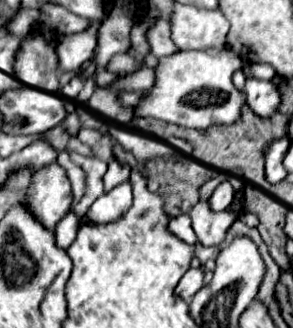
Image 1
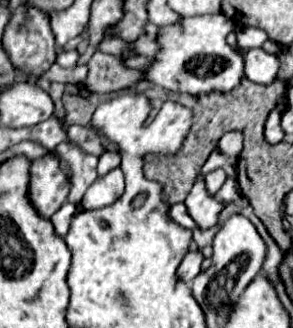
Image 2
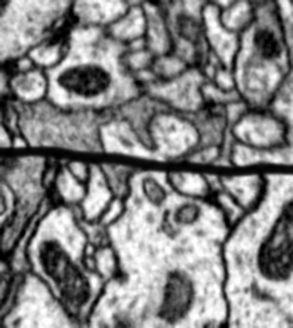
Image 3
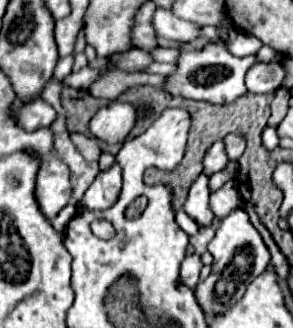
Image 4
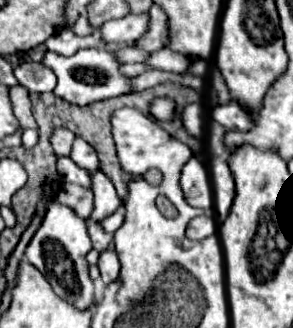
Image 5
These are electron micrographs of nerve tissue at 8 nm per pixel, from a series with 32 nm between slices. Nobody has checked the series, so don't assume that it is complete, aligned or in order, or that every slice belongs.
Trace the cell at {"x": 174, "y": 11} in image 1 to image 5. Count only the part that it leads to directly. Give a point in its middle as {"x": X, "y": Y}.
{"x": 111, "y": 6}

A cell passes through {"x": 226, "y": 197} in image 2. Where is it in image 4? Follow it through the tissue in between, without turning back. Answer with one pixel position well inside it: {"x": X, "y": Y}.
{"x": 223, "y": 203}

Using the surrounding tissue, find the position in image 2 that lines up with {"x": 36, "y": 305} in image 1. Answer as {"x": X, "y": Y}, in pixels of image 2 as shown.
{"x": 36, "y": 295}

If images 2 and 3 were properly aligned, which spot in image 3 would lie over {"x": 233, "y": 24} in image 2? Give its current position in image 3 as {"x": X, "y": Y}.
{"x": 62, "y": 38}

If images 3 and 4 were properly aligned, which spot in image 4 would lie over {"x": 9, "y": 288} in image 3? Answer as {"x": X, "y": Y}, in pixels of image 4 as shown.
{"x": 284, "y": 291}

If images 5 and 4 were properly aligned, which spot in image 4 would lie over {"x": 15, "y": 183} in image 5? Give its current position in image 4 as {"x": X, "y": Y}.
{"x": 281, "y": 183}

